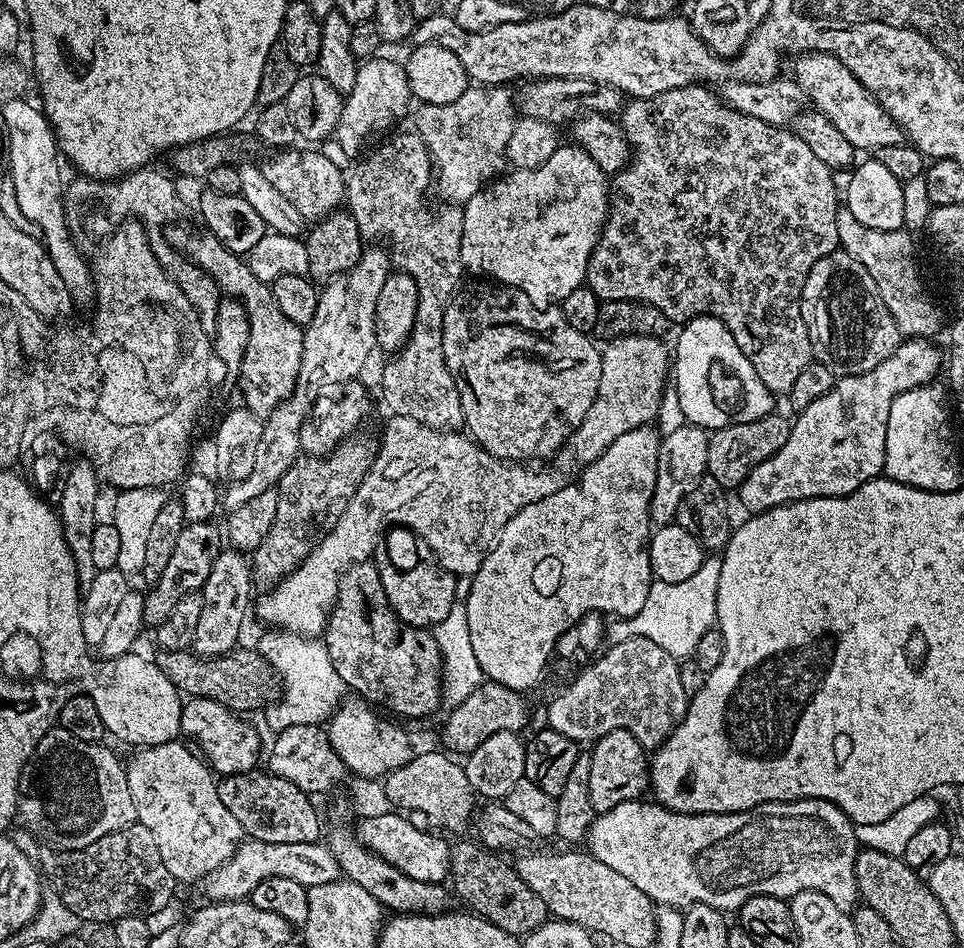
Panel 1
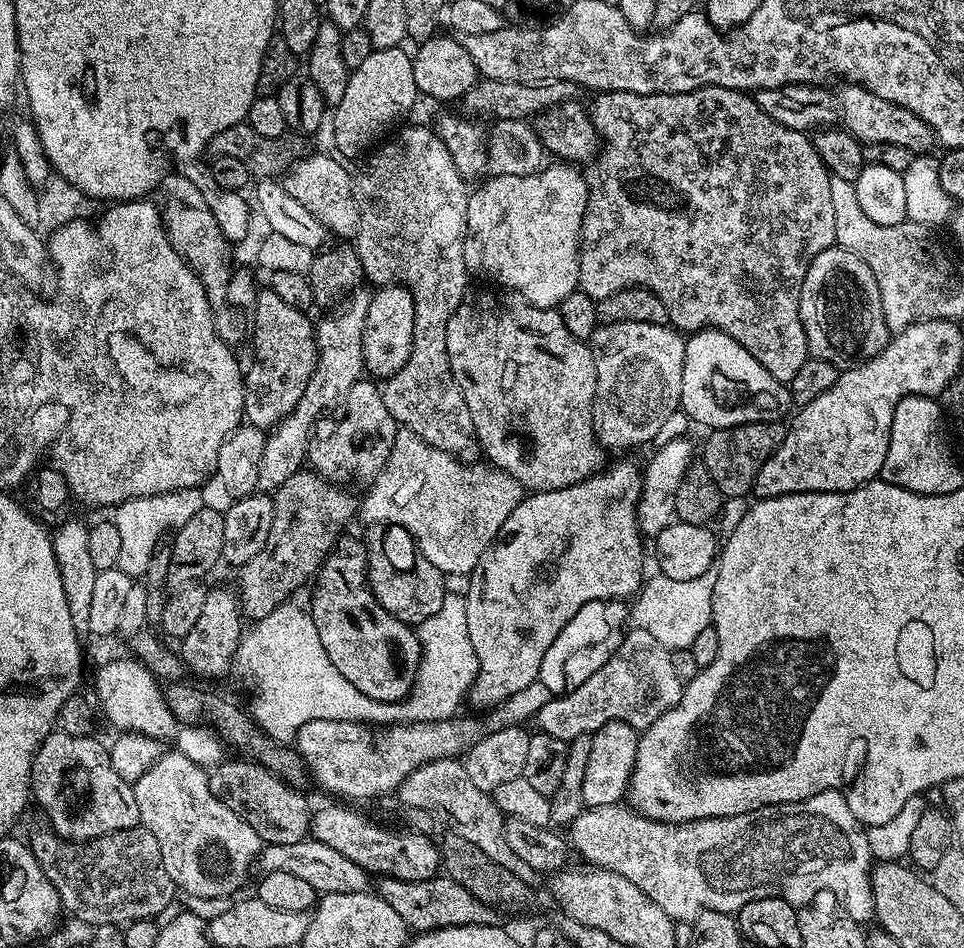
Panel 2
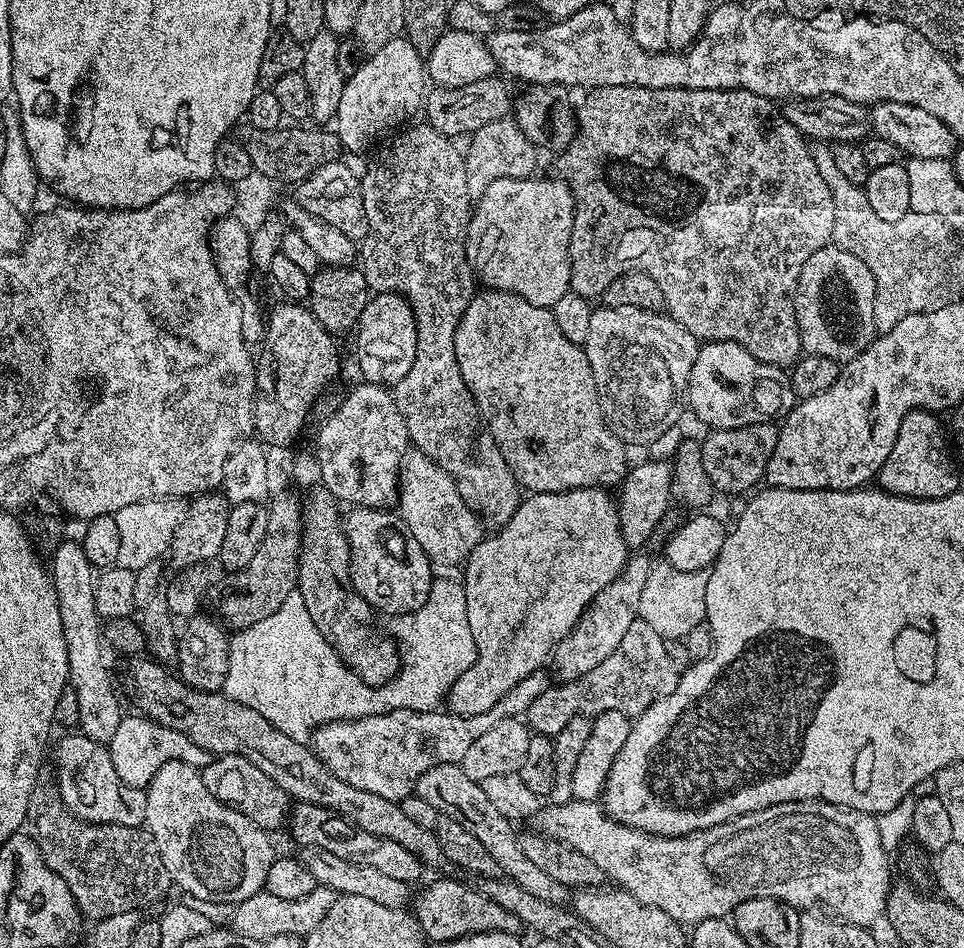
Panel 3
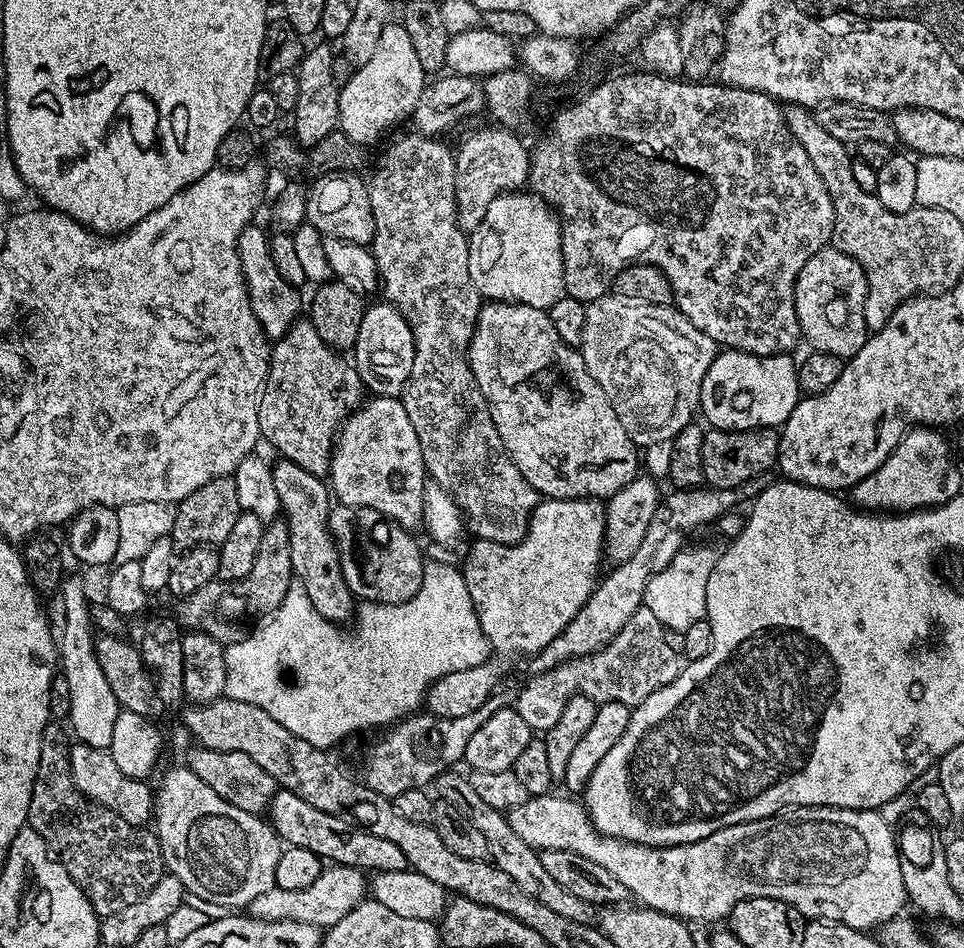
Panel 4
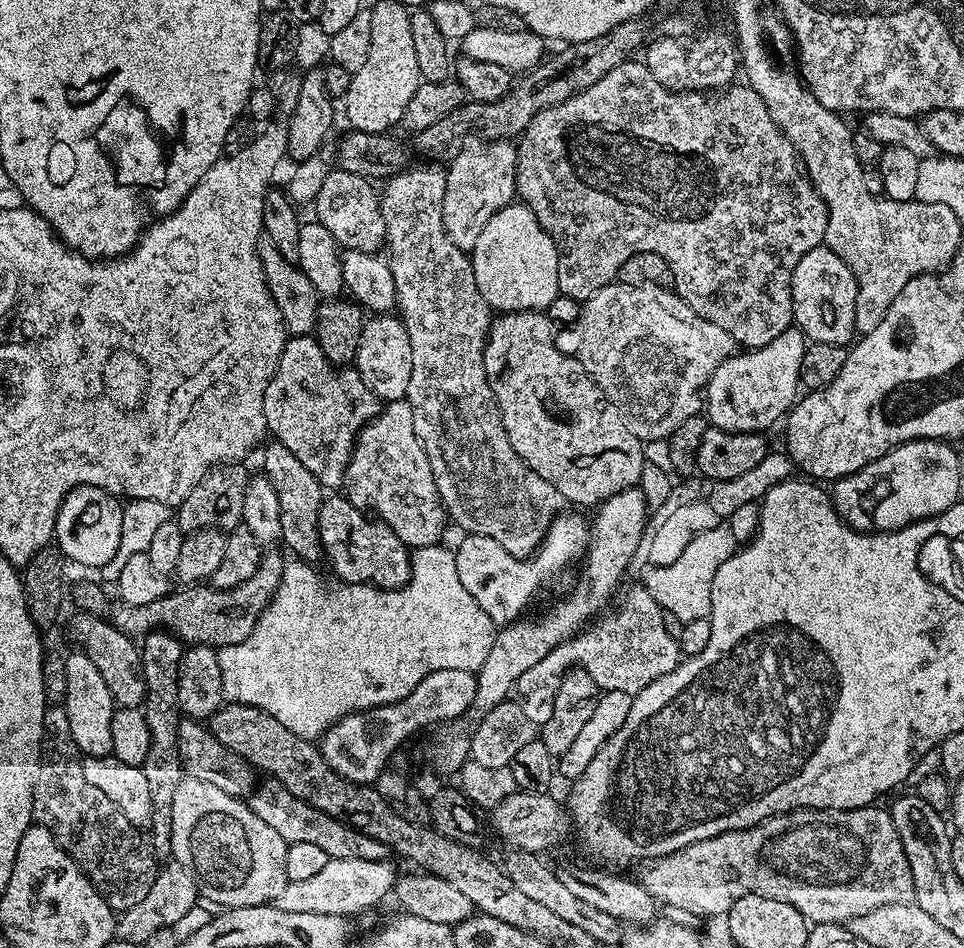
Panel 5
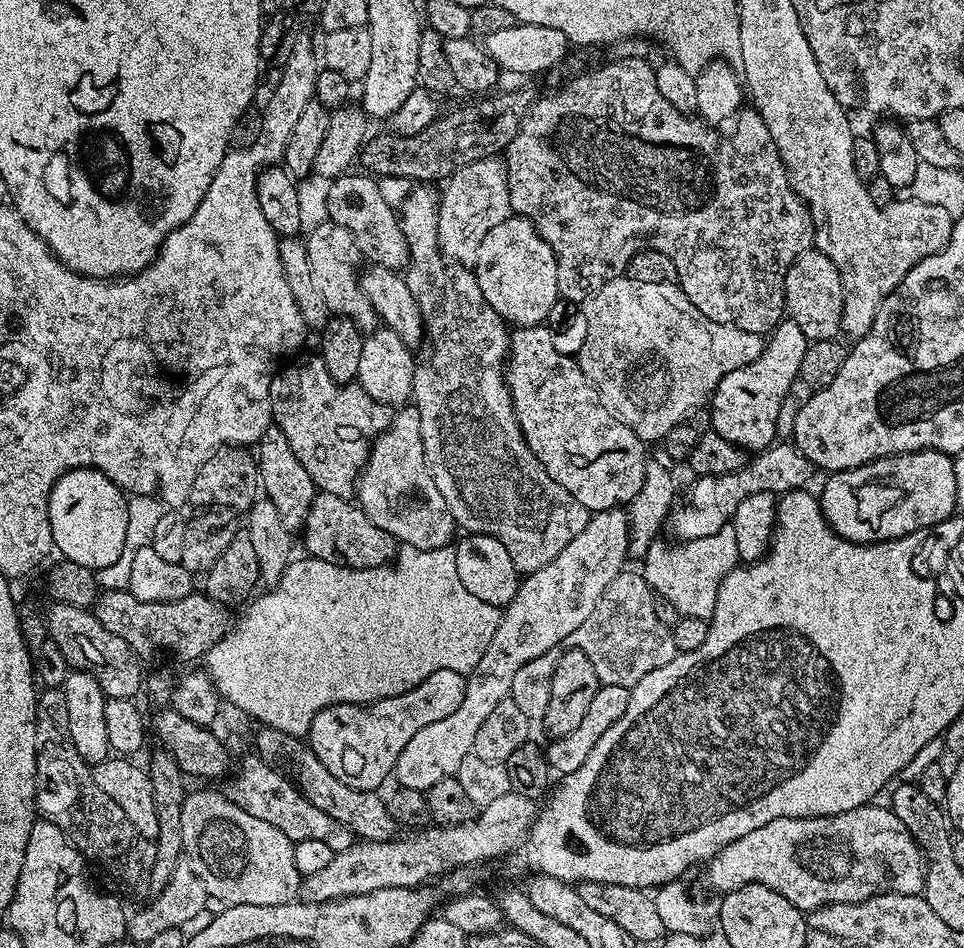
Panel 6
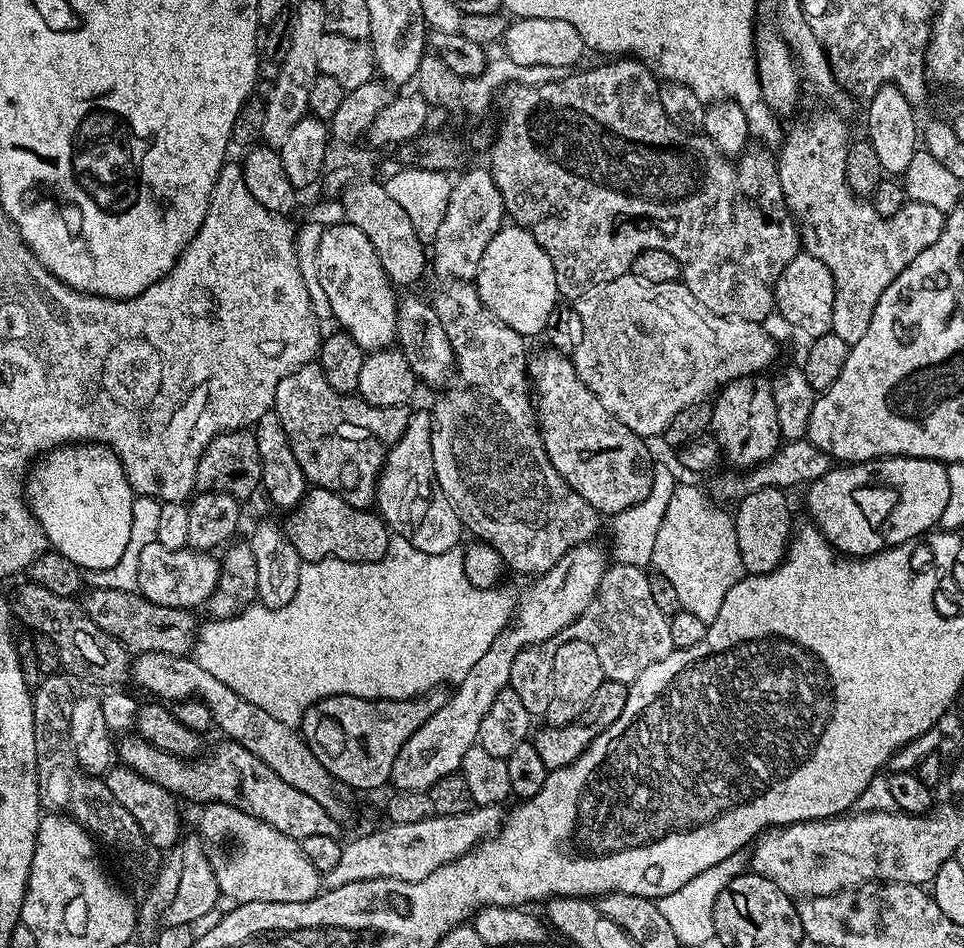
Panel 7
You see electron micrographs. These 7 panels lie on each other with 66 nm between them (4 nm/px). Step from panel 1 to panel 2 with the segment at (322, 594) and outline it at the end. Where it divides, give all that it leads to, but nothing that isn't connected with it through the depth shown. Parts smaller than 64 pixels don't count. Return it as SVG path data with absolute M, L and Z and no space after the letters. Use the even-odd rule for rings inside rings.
M604 322L594 330L590 341L596 360L596 383L601 393L608 392L608 425L602 428L605 445L632 448L635 444L652 442L666 418L680 408L684 346L686 340L675 327L650 322ZM397 431L392 452L384 462L384 469L376 475L371 485L372 496L366 497L359 505L359 515L373 520L376 523L373 525L376 526L402 526L411 536L416 537L420 553L434 562L440 572L453 572L456 576L467 577L478 566L485 552L497 543L503 533L506 518L510 518L510 514L520 505L526 490L503 468L489 466L487 463L464 465L464 462L446 450L430 446L412 432Z

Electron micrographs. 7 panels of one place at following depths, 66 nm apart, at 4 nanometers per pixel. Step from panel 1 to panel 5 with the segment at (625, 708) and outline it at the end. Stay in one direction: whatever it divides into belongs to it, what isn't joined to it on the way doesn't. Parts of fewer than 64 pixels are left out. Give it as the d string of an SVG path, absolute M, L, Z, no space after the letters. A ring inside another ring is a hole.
M643 586L632 588L624 596L620 609L605 620L597 619L596 625L585 627L570 640L563 640L542 662L534 662L522 678L518 678L514 689L515 699L522 706L522 714L531 724L545 724L554 711L554 694L558 694L560 680L569 668L575 666L585 668L597 689L609 692L620 690L633 694L641 692L650 682L662 678L662 674L670 674L680 665L680 641L670 629L664 625L666 613Z

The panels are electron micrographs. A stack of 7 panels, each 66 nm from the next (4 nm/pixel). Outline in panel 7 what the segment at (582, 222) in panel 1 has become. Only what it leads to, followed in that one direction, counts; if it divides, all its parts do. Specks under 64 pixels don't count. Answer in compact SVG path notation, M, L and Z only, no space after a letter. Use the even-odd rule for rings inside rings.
M499 228L494 238L490 238L490 246L486 246L482 262L478 262L474 283L490 314L525 338L539 337L550 314L558 307L556 275L550 254L546 254L546 250L534 242L534 234L524 228Z

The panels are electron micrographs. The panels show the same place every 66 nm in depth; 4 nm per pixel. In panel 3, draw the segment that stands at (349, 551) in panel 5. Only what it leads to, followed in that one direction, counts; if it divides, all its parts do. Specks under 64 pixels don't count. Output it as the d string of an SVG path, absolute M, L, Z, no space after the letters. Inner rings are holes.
M353 507L352 512L343 517L344 533L350 542L350 578L354 590L366 598L366 602L377 613L385 612L388 618L405 616L414 610L418 610L428 600L434 579L433 561L422 550L416 537L402 527L401 521L395 515L392 516L384 508L357 508Z

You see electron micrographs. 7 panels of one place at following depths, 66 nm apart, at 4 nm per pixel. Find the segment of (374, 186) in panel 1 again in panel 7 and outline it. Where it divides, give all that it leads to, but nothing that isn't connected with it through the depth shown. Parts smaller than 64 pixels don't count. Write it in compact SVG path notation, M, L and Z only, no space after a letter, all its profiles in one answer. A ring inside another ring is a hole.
M453 281L445 283L443 286L445 288L436 297L431 297L430 303L434 311L436 311L438 322L442 324L442 330L446 330L446 338L452 347L454 375L451 377L447 387L443 389L445 392L437 398L436 405L430 408L432 418L430 446L432 447L432 469L436 475L436 485L442 490L445 498L451 502L452 508L458 514L461 525L467 531L469 528L476 535L473 537L477 541L490 545L509 569L513 568L516 572L532 572L531 574L548 572L564 555L570 550L574 550L574 546L589 543L595 537L592 535L600 528L600 520L602 521L601 513L596 512L594 506L590 506L590 502L586 502L586 498L582 498L582 494L574 491L561 478L558 470L554 470L554 466L546 454L534 411L534 400L530 395L530 381L528 378L530 348L524 345L527 344L525 337L519 336L514 330L510 330L510 326L498 322L498 318L494 318L494 314L490 314L490 310L485 306L482 298L476 292L475 283Z

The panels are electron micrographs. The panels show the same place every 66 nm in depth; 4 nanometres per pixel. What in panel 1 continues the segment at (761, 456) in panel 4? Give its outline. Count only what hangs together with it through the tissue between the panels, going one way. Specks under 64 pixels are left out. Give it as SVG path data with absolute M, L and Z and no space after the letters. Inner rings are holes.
M773 414L763 416L754 422L738 422L725 428L717 428L708 437L708 453L706 462L708 463L707 475L714 478L726 490L739 489L740 484L762 462L766 462L782 446L786 446L786 438L790 438L792 425L789 417Z

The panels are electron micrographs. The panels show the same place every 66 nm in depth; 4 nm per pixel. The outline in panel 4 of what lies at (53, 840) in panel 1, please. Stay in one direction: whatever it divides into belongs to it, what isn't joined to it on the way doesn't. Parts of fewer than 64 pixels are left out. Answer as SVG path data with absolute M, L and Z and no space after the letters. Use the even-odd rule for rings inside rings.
M76 742L69 747L68 753L70 754L72 781L80 793L93 800L95 804L114 810L131 824L144 826L153 819L154 788L153 785L152 788L148 785L150 783L147 779L135 780L122 774L106 748L95 748Z

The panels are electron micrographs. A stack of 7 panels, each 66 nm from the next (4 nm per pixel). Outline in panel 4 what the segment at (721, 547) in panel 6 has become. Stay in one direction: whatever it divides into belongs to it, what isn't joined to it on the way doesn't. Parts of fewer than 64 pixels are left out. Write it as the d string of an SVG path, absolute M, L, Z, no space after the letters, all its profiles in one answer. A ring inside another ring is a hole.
M690 548L677 553L673 561L660 573L649 578L648 584L645 586L643 607L648 608L650 614L654 614L654 618L658 618L658 622L664 624L665 629L671 630L673 633L676 631L676 634L683 634L690 626L694 626L694 622L707 617L706 582L710 578L710 570L714 570L714 566L720 557L720 552L717 549Z

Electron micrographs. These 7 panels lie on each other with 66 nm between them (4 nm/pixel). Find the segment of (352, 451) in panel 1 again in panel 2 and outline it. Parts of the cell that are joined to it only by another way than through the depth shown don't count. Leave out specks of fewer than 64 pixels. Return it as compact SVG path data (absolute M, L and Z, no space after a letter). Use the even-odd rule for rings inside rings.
M301 470L290 474L286 482L282 482L274 489L272 496L274 502L274 522L270 526L270 534L266 538L268 547L262 550L262 554L250 558L239 569L240 588L238 595L240 607L249 621L255 622L266 618L280 604L289 603L293 599L292 592L296 592L304 583L311 581L319 571L325 558L333 551L332 543L336 535L344 528L344 523L358 512L358 500L355 500L350 493L339 483L327 480L315 470Z

